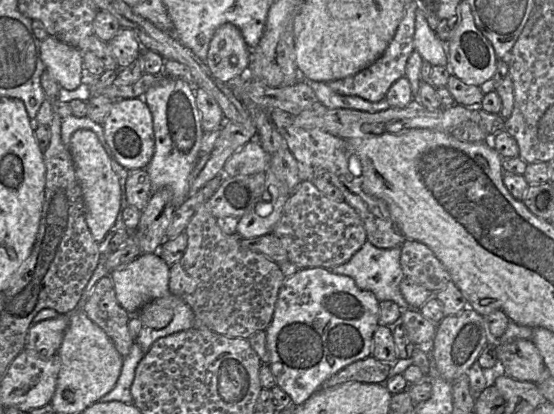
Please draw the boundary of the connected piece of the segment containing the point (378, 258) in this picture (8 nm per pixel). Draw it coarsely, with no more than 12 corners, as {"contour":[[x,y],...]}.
{"contour":[[367,241],[349,263],[329,270],[351,277],[379,303],[410,309],[400,292],[401,247]]}

